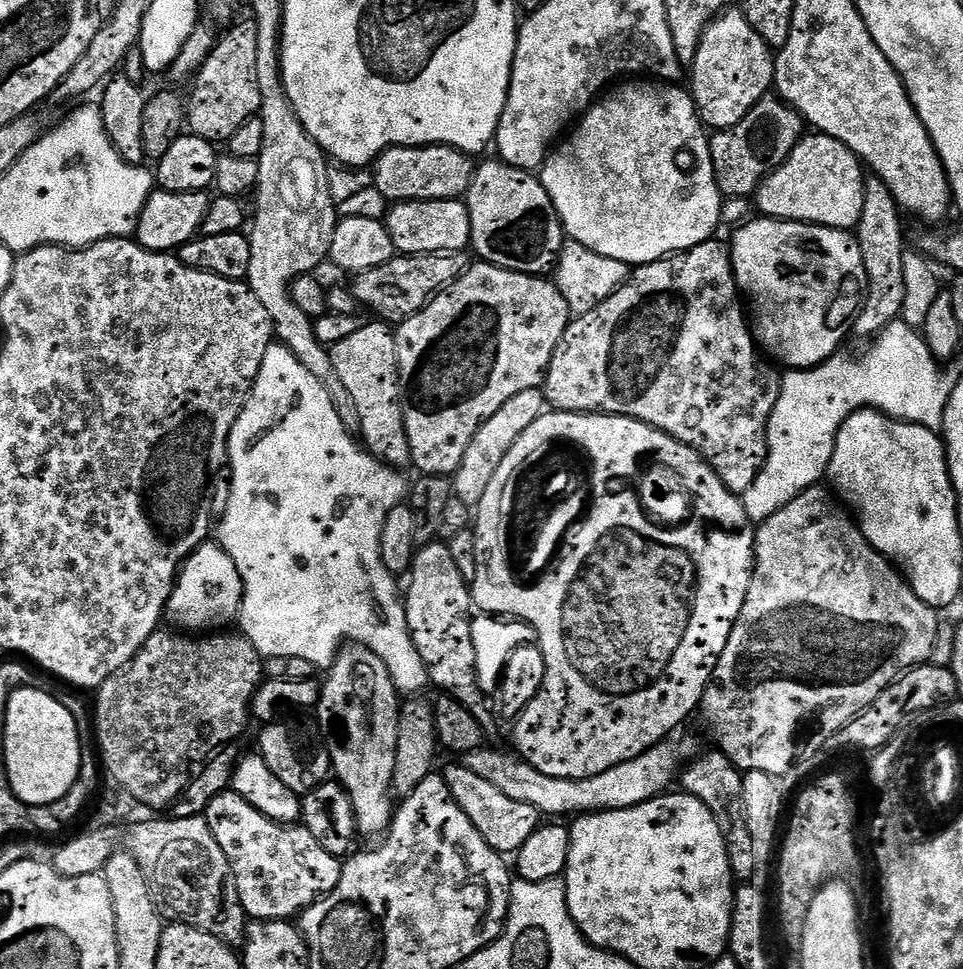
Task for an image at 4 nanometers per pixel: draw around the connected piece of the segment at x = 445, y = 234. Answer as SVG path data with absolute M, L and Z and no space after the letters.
M463 199L458 200L406 200L395 205L396 208L386 216L388 233L394 242L397 253L405 256L425 256L426 254L451 254L463 252L472 243L472 226L468 205Z

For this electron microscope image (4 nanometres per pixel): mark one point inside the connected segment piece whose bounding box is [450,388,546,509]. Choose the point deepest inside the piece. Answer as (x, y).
(488, 449)

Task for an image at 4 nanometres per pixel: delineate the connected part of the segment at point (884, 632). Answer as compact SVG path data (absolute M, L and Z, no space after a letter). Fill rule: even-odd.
M827 487L807 488L794 502L782 506L778 514L759 521L756 533L756 565L752 567L750 590L746 594L746 602L736 620L734 630L730 634L730 642L726 642L726 650L722 650L720 660L712 675L712 682L704 692L702 712L708 723L708 732L716 739L716 744L723 755L730 758L734 767L745 772L765 772L777 778L785 778L795 768L803 766L807 760L821 755L826 738L830 734L838 734L862 710L866 710L886 690L889 684L903 676L910 668L925 663L936 644L936 631L940 624L936 621L937 609L928 607L926 602L914 594L914 590L881 552L875 552L860 532L860 525L842 507L841 501Z

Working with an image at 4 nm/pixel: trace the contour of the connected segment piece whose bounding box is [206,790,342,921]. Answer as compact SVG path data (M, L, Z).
M233 790L209 802L206 819L230 862L240 901L252 920L291 921L338 886L341 861L322 850L308 828L276 823Z

